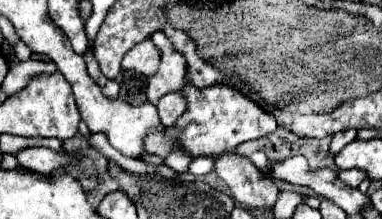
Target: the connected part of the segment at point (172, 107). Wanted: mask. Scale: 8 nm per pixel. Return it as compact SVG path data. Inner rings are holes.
M172 92L160 98L158 102L158 112L160 112L160 122L164 126L172 126L184 112L186 112L186 98L180 92Z

